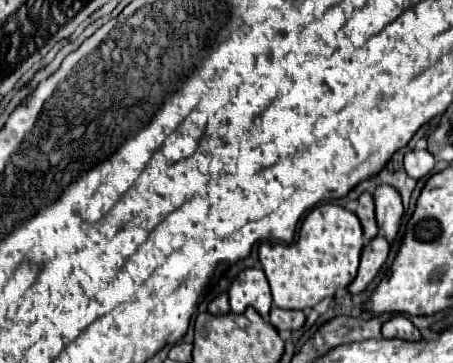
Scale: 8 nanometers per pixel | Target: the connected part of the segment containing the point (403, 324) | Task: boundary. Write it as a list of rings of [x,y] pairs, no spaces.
[[[402,314],[392,316],[384,326],[382,326],[382,336],[384,338],[400,338],[406,342],[420,342],[422,336],[418,332],[418,328]]]

